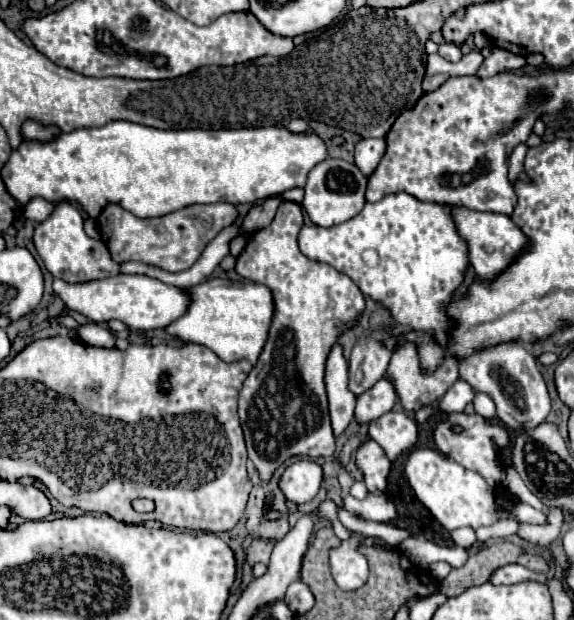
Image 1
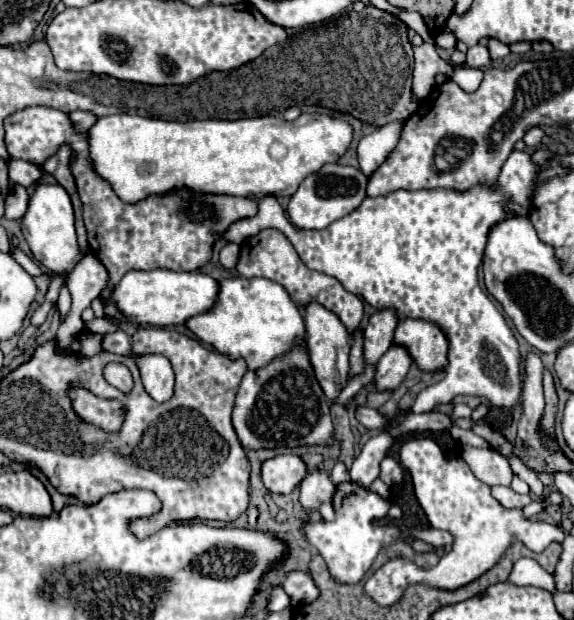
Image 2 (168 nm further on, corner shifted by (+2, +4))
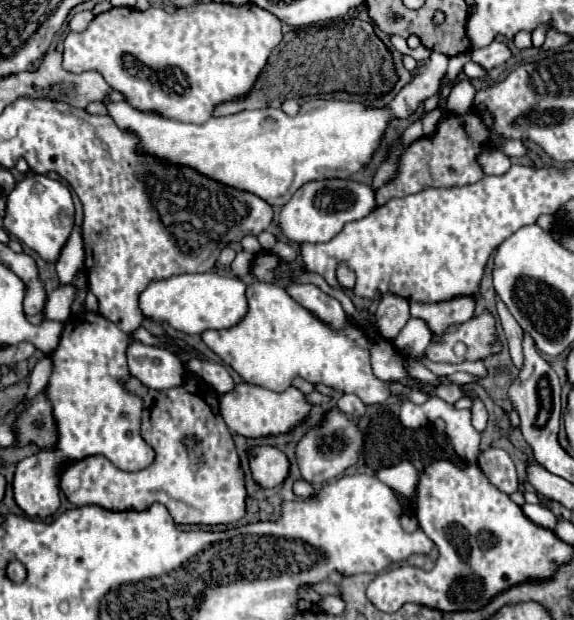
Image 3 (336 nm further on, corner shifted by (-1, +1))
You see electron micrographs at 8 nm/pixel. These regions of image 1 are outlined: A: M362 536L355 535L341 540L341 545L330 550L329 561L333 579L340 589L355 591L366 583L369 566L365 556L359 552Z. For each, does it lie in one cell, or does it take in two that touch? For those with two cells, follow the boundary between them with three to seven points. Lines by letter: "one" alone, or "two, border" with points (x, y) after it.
A: one

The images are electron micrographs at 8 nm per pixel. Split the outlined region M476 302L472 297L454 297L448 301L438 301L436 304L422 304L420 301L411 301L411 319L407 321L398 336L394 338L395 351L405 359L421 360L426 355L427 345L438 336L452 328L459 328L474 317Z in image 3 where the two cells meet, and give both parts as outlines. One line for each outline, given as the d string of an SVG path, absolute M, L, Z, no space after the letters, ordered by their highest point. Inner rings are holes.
M454 297L436 304L422 304L411 301L410 315L426 321L427 328L436 339L452 328L459 328L474 317L476 302L472 297Z
M411 317L394 338L395 351L405 359L421 360L426 355L427 345L434 341L434 334L426 326L426 321Z

